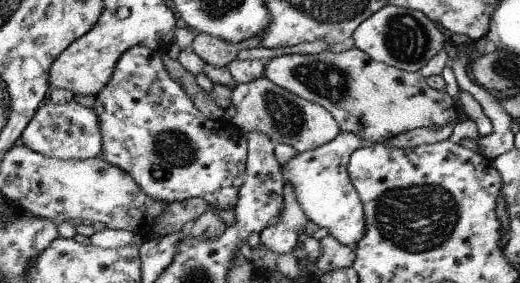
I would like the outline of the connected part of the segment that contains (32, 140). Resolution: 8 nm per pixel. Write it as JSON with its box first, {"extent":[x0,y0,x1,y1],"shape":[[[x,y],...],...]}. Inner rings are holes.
{"extent":[18,99,101,160],"shape":[[[45,99],[21,131],[18,144],[45,157],[84,160],[101,156],[101,140],[97,118],[92,109],[80,107],[73,100],[59,105]]]}

